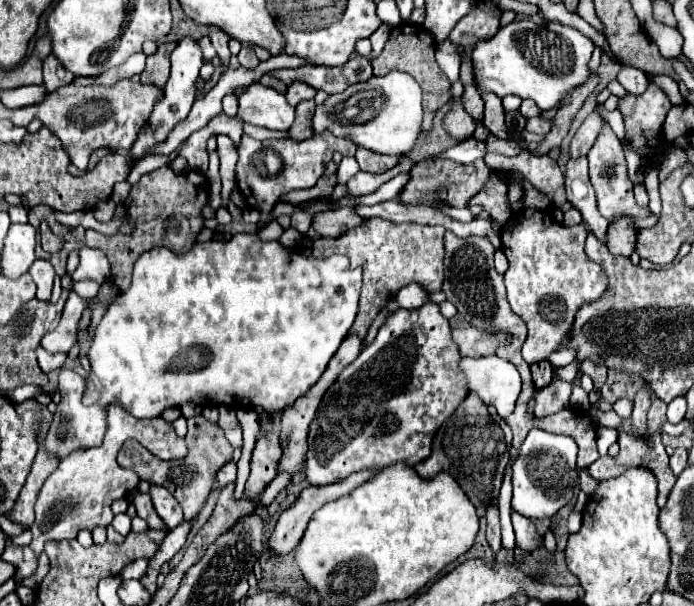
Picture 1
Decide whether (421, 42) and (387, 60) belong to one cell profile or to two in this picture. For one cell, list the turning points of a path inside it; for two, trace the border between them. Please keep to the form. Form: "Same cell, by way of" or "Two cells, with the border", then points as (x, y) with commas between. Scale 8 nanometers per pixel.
Same cell, by way of (405, 54)

